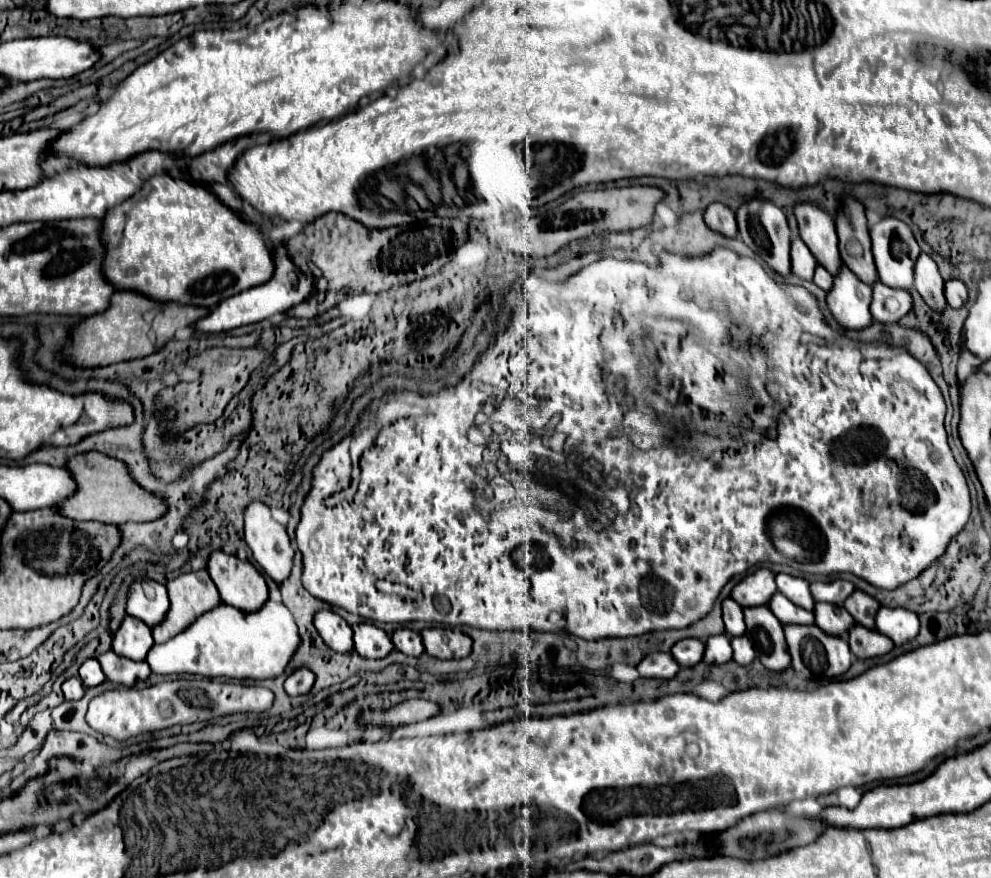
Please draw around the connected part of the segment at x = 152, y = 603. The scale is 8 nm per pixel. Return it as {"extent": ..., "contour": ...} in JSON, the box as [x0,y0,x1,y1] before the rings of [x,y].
{"extent":[127,578,169,628],"contour":[[[141,578],[131,586],[131,594],[127,600],[129,616],[139,618],[153,628],[165,620],[167,610],[169,610],[169,596],[163,584]]]}

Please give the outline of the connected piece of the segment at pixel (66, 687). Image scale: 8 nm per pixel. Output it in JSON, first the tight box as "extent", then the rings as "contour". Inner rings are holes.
{"extent":[63,676,85,700],"contour":[[[75,676],[75,678],[69,678],[69,680],[63,684],[63,694],[65,694],[65,700],[83,698],[85,686],[83,686],[83,682],[81,682],[77,676]]]}

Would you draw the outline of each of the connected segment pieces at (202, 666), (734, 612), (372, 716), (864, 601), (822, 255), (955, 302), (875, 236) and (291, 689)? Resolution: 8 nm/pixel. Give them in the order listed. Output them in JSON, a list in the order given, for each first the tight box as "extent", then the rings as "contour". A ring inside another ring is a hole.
[{"extent":[145,600,301,680],"contour":[[[267,600],[265,606],[261,606],[257,612],[241,612],[233,606],[219,604],[215,610],[199,616],[189,628],[173,636],[169,642],[155,644],[145,660],[151,666],[153,674],[199,674],[207,678],[267,680],[267,678],[277,678],[285,672],[285,666],[289,664],[289,658],[293,658],[293,654],[297,652],[299,644],[301,644],[301,636],[295,618],[283,604]]]},{"extent":[723,598,745,636],"contour":[[[731,598],[723,600],[723,622],[725,622],[725,634],[729,634],[729,636],[743,636],[745,634],[743,608]]]},{"extent":[363,700,437,724],"contour":[[[407,700],[397,704],[395,708],[387,710],[387,712],[367,712],[363,716],[363,722],[367,724],[413,724],[413,722],[421,722],[427,720],[431,716],[437,714],[437,704],[427,702],[427,700]]]},{"extent":[845,590,879,628],"contour":[[[855,590],[845,600],[845,608],[855,618],[857,624],[863,624],[865,628],[875,628],[875,614],[879,610],[879,602],[873,596],[869,596],[863,590]]]},{"extent":[795,202,843,276],"contour":[[[803,202],[795,206],[795,216],[799,222],[799,234],[801,240],[807,244],[811,254],[817,258],[825,270],[829,270],[831,276],[837,276],[837,270],[841,270],[843,262],[839,258],[837,248],[837,230],[835,220],[821,210],[817,204]]]},{"extent":[945,280,967,308],"contour":[[[947,280],[945,282],[945,298],[951,308],[961,308],[967,302],[967,288],[961,280]]]},{"extent":[869,218,921,290],"contour":[[[883,218],[875,226],[869,228],[871,242],[873,242],[873,256],[877,266],[877,276],[885,286],[897,288],[897,290],[909,290],[913,286],[913,266],[921,254],[919,244],[913,238],[913,232],[905,222],[899,218]]]},{"extent":[285,668,315,696],"contour":[[[299,668],[285,680],[285,692],[289,696],[303,696],[311,690],[313,682],[315,682],[315,674],[307,668]]]}]

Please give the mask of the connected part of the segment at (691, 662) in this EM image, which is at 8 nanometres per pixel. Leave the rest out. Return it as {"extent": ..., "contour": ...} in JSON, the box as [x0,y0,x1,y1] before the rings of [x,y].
{"extent":[671,638,705,668],"contour":[[[685,638],[671,648],[671,654],[681,668],[691,668],[703,658],[703,650],[705,650],[705,644],[701,640]]]}

